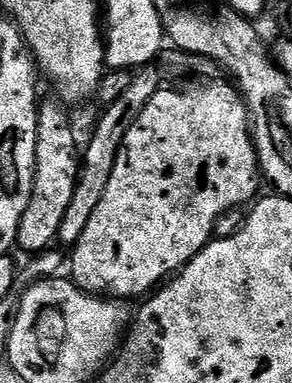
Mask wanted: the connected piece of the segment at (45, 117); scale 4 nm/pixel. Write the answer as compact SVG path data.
M51 99L39 106L36 114L36 170L30 203L22 223L18 227L16 245L24 248L28 255L43 253L60 235L62 219L70 199L74 199L74 187L80 174L82 149L76 146L76 133L71 129L72 121L68 118L69 110L59 100Z

